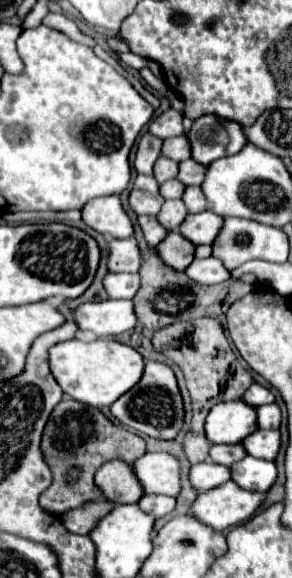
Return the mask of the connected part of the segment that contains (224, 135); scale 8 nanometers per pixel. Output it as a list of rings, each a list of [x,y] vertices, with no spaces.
[[[215,115],[199,117],[187,137],[191,137],[191,157],[203,165],[235,155],[247,143],[245,131],[239,123]]]

